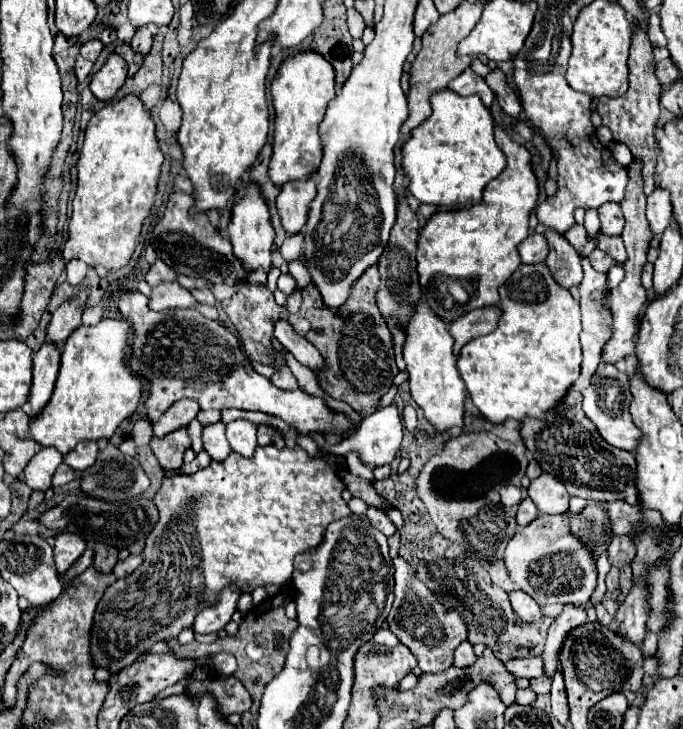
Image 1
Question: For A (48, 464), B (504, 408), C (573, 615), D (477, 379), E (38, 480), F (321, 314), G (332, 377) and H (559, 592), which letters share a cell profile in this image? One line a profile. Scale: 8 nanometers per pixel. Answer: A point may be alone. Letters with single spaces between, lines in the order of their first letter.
A E
B D
C
F G
H

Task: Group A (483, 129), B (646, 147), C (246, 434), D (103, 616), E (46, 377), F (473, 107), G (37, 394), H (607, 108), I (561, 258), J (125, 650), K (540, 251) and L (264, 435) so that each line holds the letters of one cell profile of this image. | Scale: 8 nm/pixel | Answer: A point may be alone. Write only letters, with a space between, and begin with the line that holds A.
A F
B H
C
D J
E G
I
K
L

